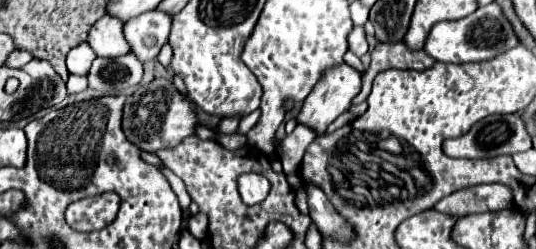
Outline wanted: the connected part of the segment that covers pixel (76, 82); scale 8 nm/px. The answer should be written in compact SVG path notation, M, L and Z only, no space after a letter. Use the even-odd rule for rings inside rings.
M71 75L69 81L67 81L67 93L73 95L73 93L81 93L87 89L87 79L85 77L77 77L77 75Z

